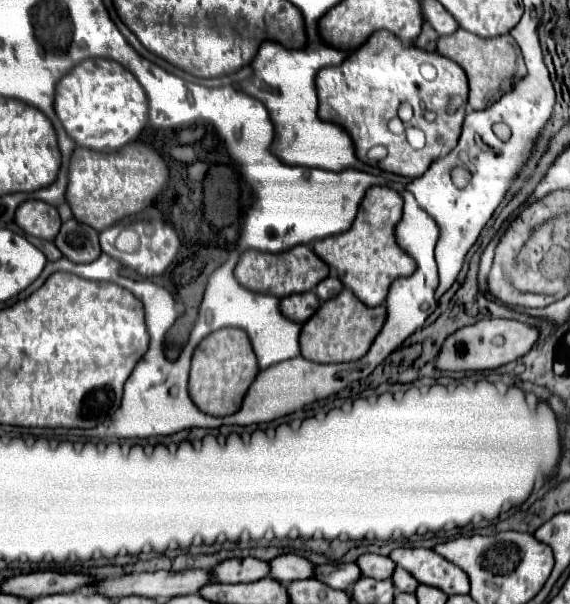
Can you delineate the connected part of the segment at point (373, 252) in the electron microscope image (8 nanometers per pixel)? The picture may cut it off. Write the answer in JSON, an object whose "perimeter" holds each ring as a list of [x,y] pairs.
{"perimeter":[[[371,187],[367,189],[349,231],[319,239],[313,245],[315,255],[331,269],[335,269],[343,287],[349,289],[367,307],[381,305],[385,301],[389,283],[415,271],[415,261],[397,247],[393,237],[393,227],[401,219],[401,205],[403,201],[397,191],[389,187]]]}

